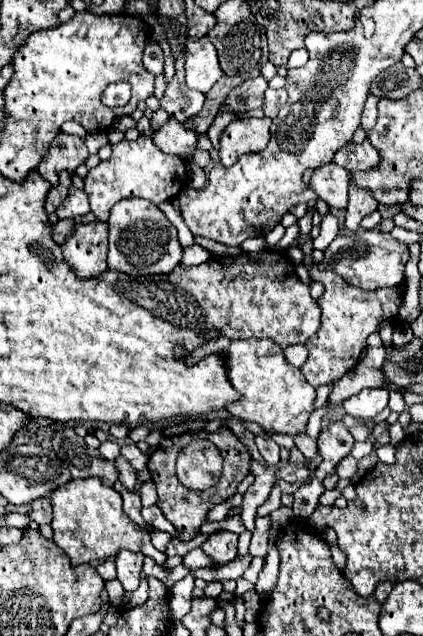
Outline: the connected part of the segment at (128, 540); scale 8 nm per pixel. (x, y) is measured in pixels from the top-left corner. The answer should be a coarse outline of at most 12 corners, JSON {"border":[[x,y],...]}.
{"border":[[99,478],[51,496],[53,540],[73,566],[119,550],[165,554]]}

